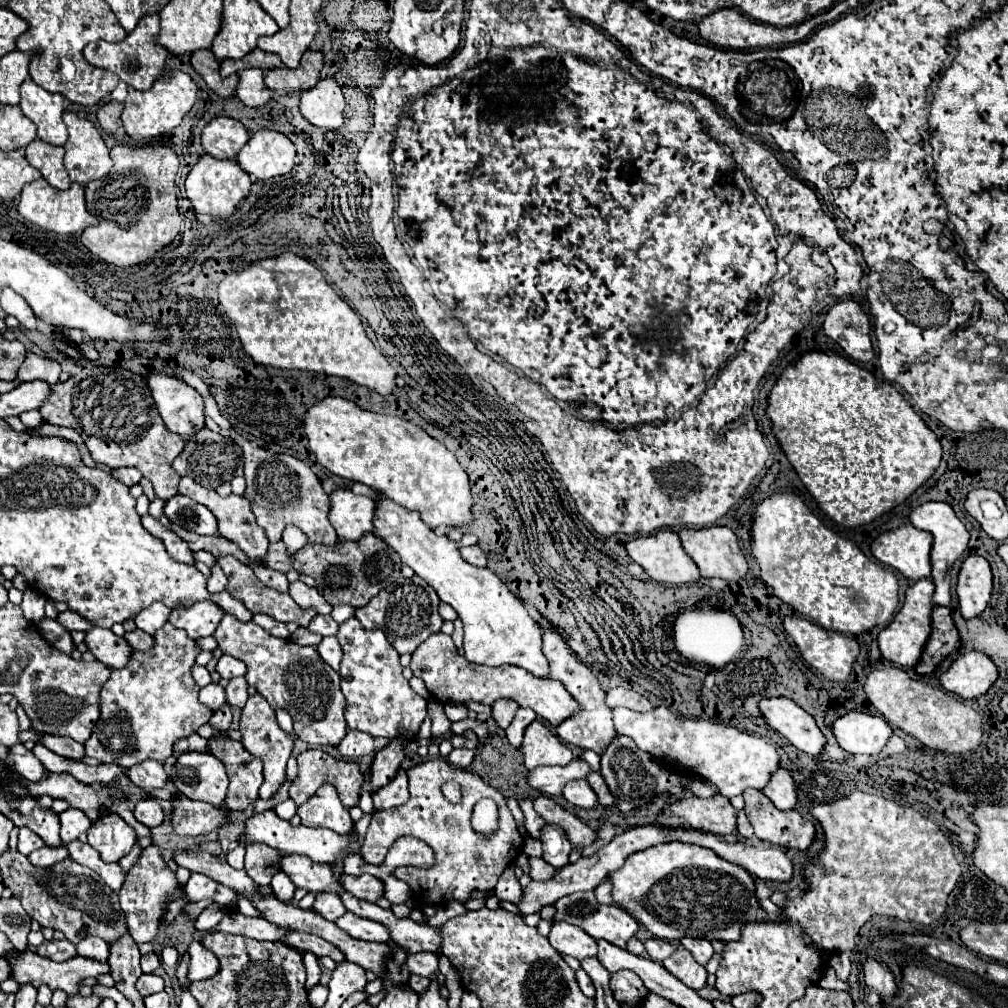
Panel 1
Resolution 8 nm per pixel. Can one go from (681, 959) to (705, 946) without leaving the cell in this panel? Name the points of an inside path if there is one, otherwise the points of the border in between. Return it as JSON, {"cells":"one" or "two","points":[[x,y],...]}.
{"cells":"two","points":[[677,945],[683,946],[685,949],[687,949],[687,951],[690,951],[691,955],[693,955],[693,957],[699,962],[699,965],[705,966]]}

